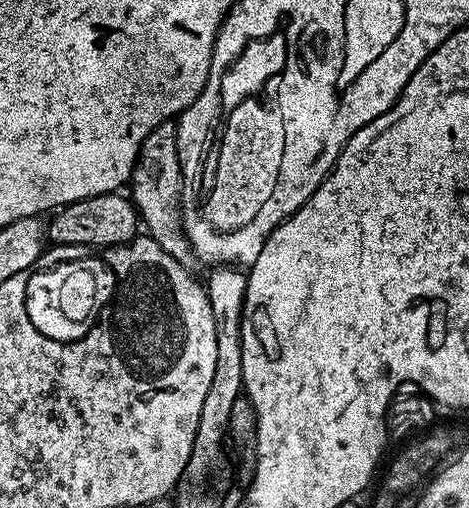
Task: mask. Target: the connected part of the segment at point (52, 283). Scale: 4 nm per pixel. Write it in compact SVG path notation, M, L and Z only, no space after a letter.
M91 255L89 259L75 259L36 271L26 281L25 309L33 325L43 335L58 341L78 341L82 338L114 297L117 278L101 257Z

